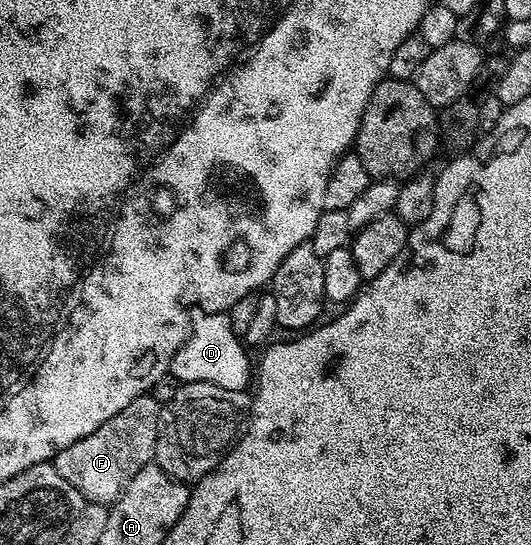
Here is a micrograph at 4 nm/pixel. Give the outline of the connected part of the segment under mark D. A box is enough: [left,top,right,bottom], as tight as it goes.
[170,312,253,390]

